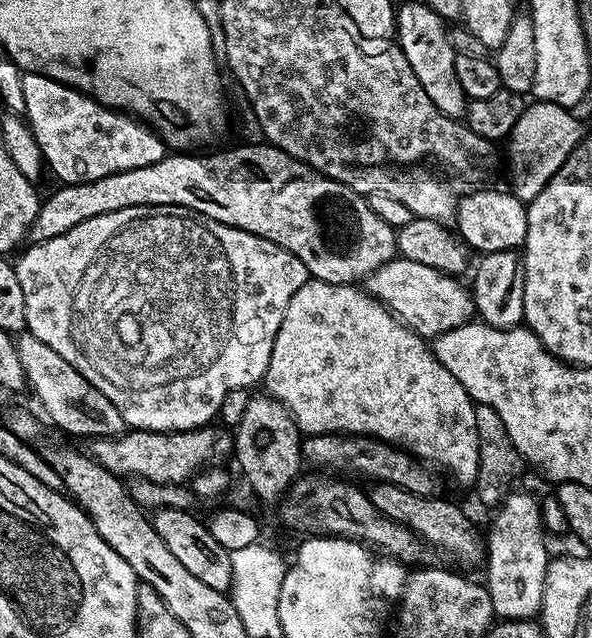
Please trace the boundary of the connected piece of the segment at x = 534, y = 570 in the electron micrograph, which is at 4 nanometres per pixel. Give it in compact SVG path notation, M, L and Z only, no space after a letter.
M509 490L495 511L496 516L488 527L488 537L486 533L486 586L492 614L500 619L532 619L540 613L550 560L548 547L544 544L546 532L540 521L540 499L528 491Z

